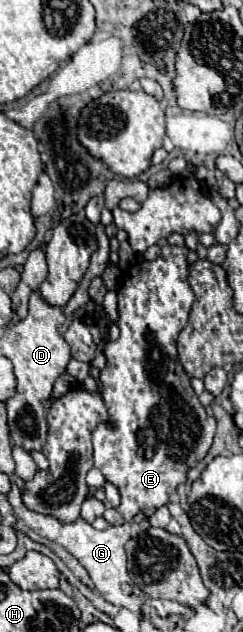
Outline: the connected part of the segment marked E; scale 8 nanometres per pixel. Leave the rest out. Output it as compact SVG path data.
M166 245L166 247L162 247L160 255L158 255L154 261L136 263L136 265L124 275L124 279L122 279L122 283L120 283L120 287L118 287L118 291L116 291L116 293L118 293L118 313L120 313L120 321L118 321L120 339L118 339L118 341L108 341L106 351L104 351L108 363L106 363L106 367L104 367L102 373L100 373L100 393L102 393L102 397L104 397L104 403L106 403L108 411L110 411L110 427L108 427L108 425L98 425L98 427L94 429L92 432L92 446L94 467L98 467L98 469L104 473L106 481L110 481L112 485L116 485L118 491L120 491L120 495L122 495L122 501L120 501L118 511L120 511L120 515L124 517L124 521L132 521L132 517L134 517L136 513L140 513L140 511L142 511L146 517L150 517L158 507L166 505L168 499L170 499L170 495L176 491L176 487L186 481L188 471L190 471L198 461L202 461L202 459L206 457L206 453L208 453L208 449L210 449L210 445L212 445L214 431L216 431L216 421L214 421L214 417L206 413L206 409L200 405L200 401L198 401L196 393L192 391L192 387L186 387L186 385L182 383L180 375L178 375L176 339L178 339L178 333L180 333L180 331L186 327L186 323L188 323L188 313L190 313L192 301L194 301L194 291L192 291L190 285L188 285L188 261L186 261L186 255L188 255L188 247L186 247L186 245L182 245L182 247L176 247L176 245Z

